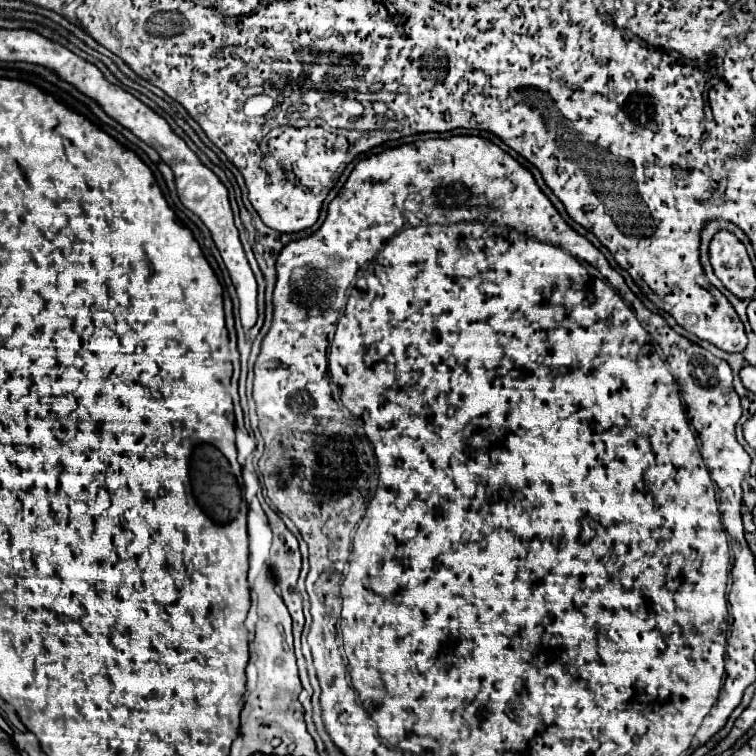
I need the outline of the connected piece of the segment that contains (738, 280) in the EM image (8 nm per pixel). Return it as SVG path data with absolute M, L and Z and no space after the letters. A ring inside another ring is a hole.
M719 230L709 246L709 262L723 286L741 300L755 292L755 270L739 238L729 230Z

